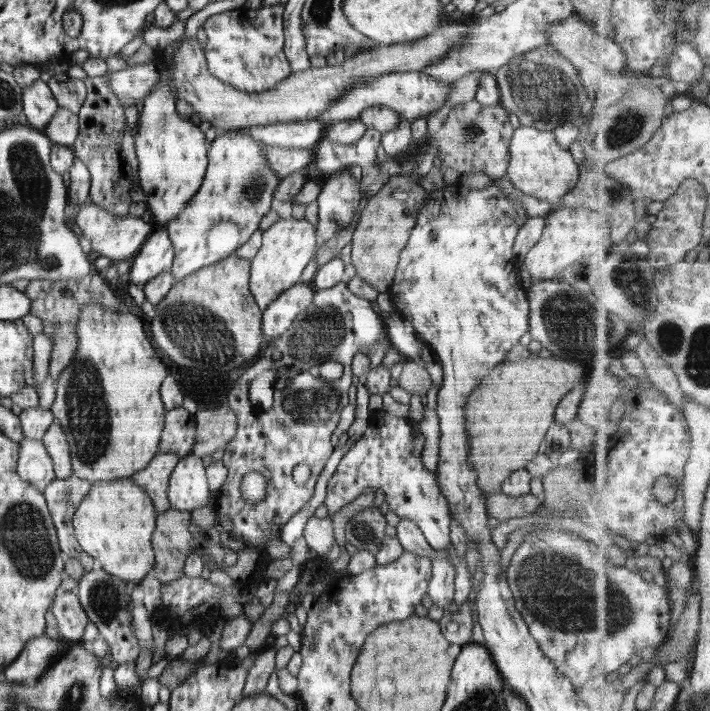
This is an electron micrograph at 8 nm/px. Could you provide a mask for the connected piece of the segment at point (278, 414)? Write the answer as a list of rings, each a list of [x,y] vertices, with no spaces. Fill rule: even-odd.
[[[340,281],[333,287],[316,290],[312,304],[305,311],[298,313],[290,328],[269,343],[266,356],[262,356],[256,364],[250,366],[234,384],[228,396],[228,406],[230,411],[236,414],[237,432],[228,444],[225,444],[222,462],[228,470],[228,477],[218,492],[219,504],[216,505],[218,508],[215,508],[215,512],[231,518],[234,529],[230,533],[246,546],[258,546],[264,539],[272,540],[274,529],[281,531],[282,526],[312,499],[318,474],[324,470],[324,465],[334,450],[331,435],[339,424],[340,412],[349,404],[348,390],[355,384],[351,362],[362,348],[378,342],[382,332],[385,332],[384,321],[382,316],[372,309],[372,302],[350,292],[346,282]],[[266,370],[277,370],[277,380],[274,384],[273,406],[262,412],[251,406],[248,390],[254,378]],[[300,464],[310,466],[310,477],[304,485],[294,483],[291,473]],[[248,472],[259,472],[266,480],[265,496],[257,504],[245,502],[240,488],[242,478]]]

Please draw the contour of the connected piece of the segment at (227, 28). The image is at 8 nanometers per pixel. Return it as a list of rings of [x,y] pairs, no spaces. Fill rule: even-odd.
[[[278,3],[259,10],[236,8],[210,16],[203,23],[207,36],[205,58],[210,74],[247,93],[264,93],[288,78],[291,72],[284,50],[284,10],[285,4]]]

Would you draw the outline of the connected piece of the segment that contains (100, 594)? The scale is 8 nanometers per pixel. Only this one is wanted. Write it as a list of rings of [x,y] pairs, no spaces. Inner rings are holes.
[[[101,567],[85,572],[78,581],[80,603],[88,615],[88,619],[97,626],[100,636],[110,645],[113,662],[118,665],[135,662],[141,652],[138,640],[132,634],[132,616],[128,613],[130,595],[127,592],[126,580],[108,574]],[[126,587],[126,592],[124,588]]]

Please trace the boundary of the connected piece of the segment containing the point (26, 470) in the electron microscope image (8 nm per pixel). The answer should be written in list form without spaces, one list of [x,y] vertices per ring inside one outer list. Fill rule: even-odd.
[[[26,437],[19,442],[18,476],[26,482],[32,483],[40,491],[56,479],[52,457],[48,454],[41,440],[32,440]]]

